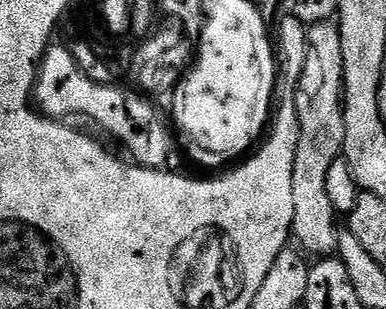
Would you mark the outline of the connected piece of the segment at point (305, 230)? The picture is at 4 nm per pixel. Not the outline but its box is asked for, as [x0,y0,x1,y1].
[292,19,344,257]

